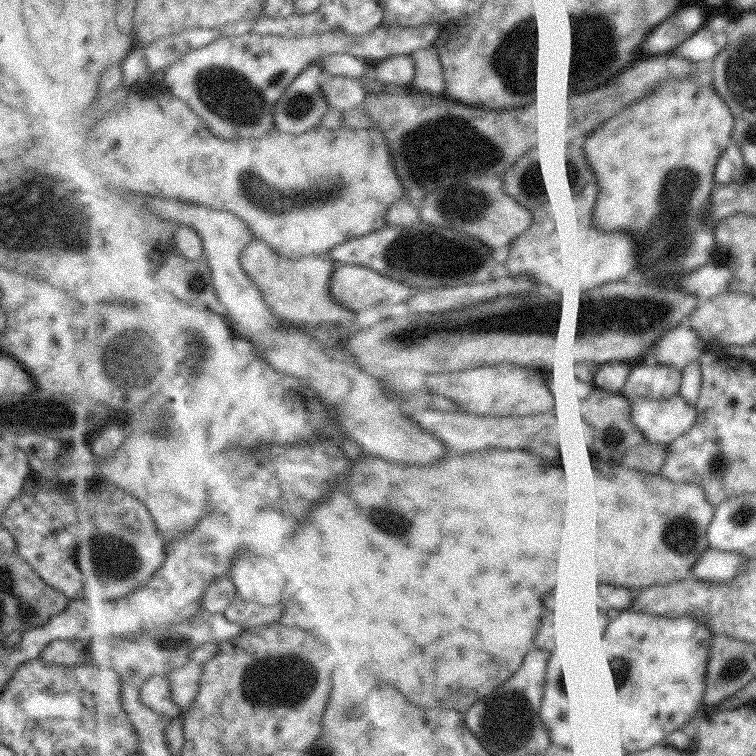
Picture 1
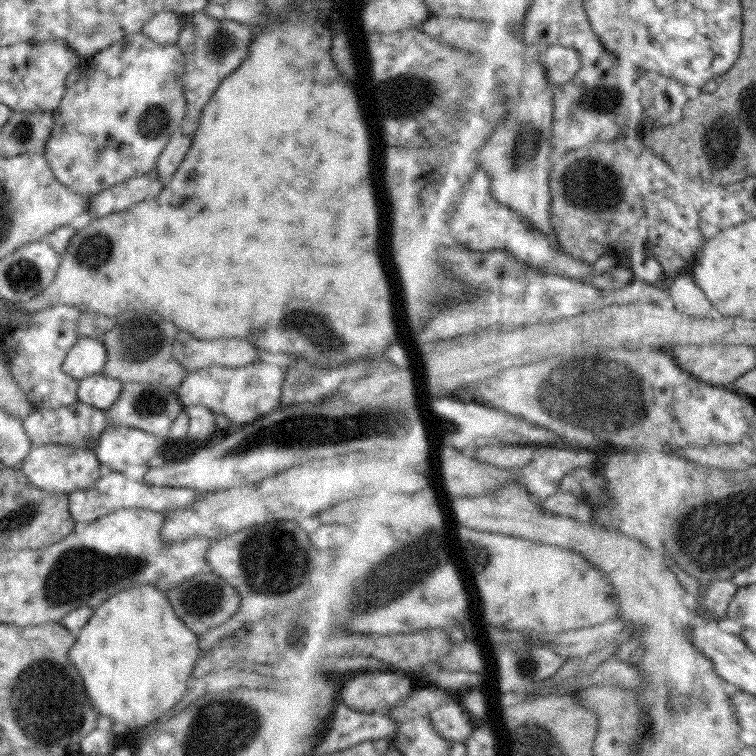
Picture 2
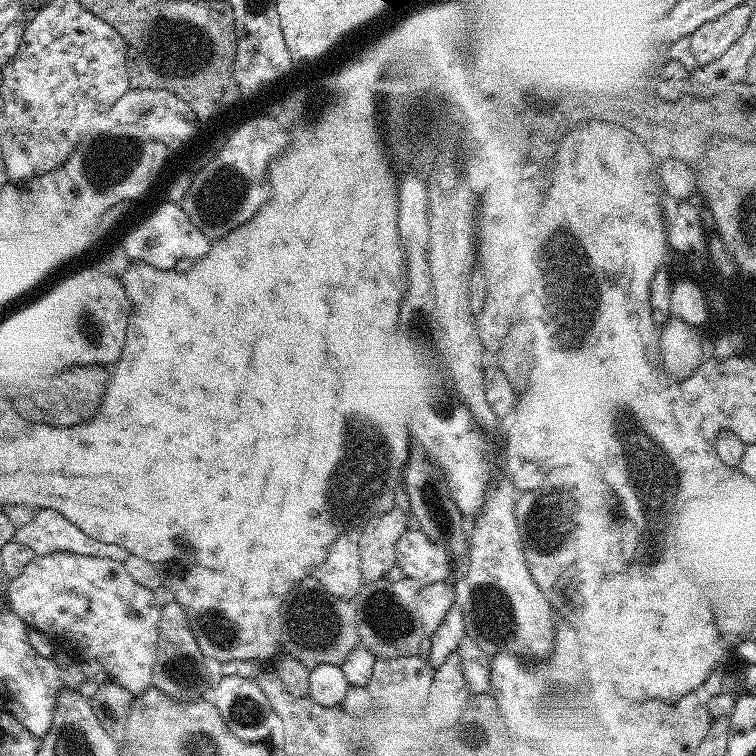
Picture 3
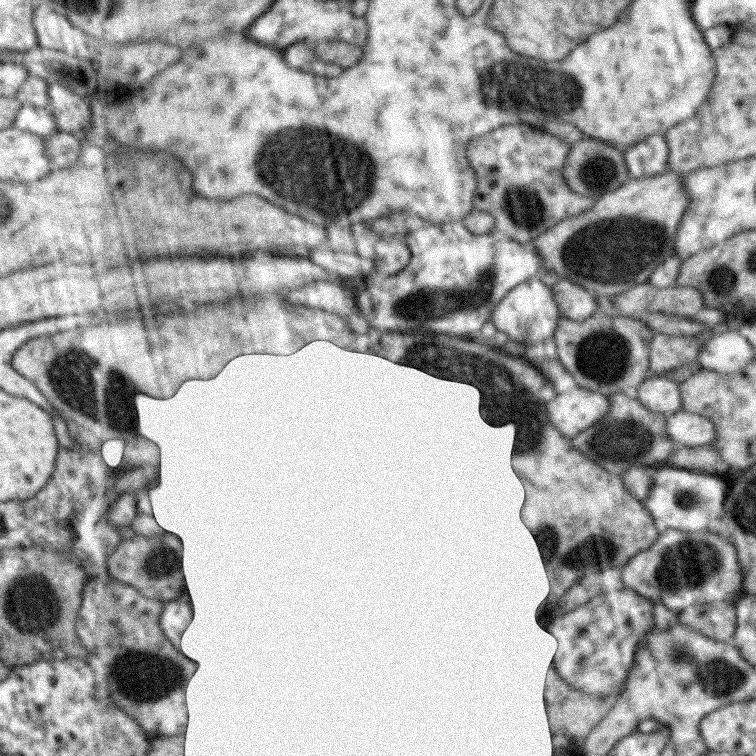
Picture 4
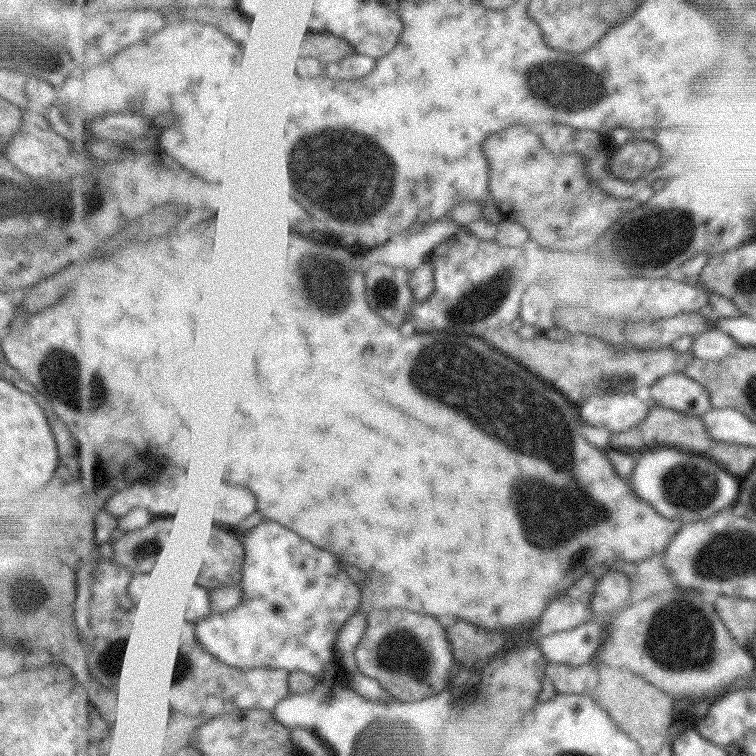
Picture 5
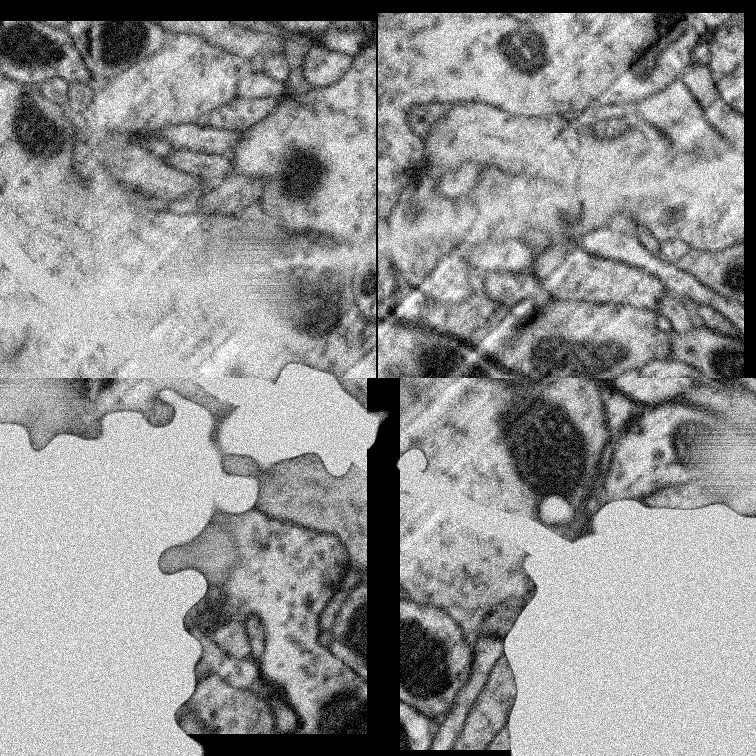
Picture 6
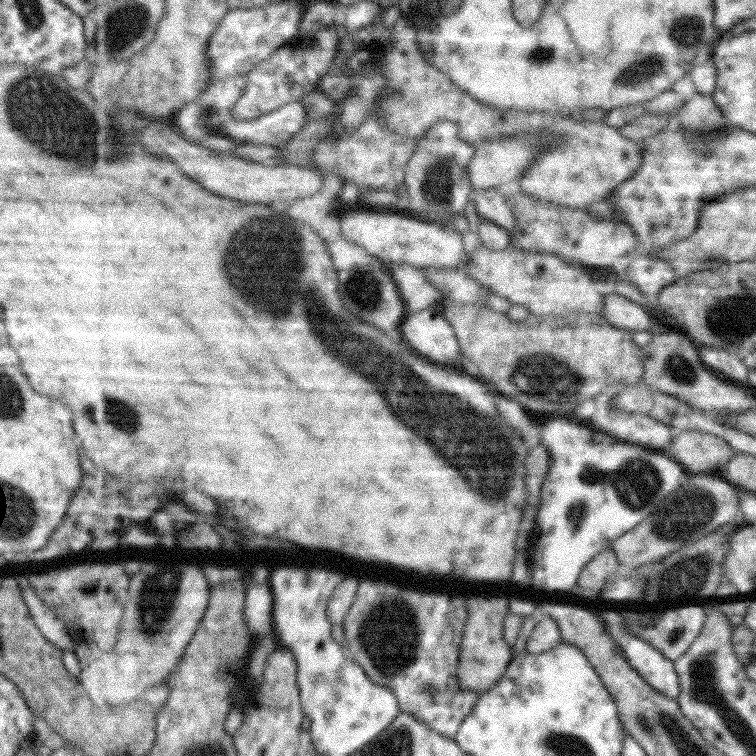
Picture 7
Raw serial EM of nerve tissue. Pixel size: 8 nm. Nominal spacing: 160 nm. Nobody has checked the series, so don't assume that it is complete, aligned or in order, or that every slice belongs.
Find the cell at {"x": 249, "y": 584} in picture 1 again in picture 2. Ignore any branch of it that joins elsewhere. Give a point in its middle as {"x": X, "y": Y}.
{"x": 480, "y": 224}

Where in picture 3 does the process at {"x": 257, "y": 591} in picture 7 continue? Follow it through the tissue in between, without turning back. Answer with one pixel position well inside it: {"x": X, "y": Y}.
{"x": 140, "y": 150}

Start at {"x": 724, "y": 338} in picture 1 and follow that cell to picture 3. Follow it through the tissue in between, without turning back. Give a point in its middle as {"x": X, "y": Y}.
{"x": 448, "y": 697}

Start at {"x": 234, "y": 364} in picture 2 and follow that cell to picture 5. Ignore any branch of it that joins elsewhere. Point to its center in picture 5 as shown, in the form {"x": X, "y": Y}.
{"x": 615, "y": 413}

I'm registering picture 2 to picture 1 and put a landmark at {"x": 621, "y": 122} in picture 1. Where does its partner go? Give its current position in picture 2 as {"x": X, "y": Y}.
{"x": 171, "y": 643}

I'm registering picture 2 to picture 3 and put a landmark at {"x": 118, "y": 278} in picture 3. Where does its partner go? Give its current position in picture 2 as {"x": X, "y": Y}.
{"x": 415, "y": 139}

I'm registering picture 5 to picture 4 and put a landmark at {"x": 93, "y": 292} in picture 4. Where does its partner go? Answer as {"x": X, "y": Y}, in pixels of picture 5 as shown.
{"x": 70, "y": 287}

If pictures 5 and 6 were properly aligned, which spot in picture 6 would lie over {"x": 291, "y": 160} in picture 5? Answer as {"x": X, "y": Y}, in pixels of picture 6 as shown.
{"x": 253, "y": 166}

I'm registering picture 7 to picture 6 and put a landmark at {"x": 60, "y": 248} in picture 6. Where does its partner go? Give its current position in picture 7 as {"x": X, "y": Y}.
{"x": 68, "y": 245}

